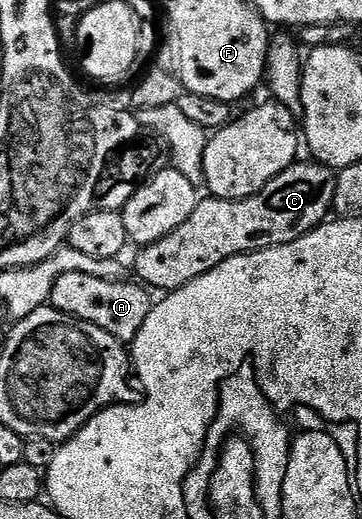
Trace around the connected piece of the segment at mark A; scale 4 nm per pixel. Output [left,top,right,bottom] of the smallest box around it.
[49,273,152,345]

